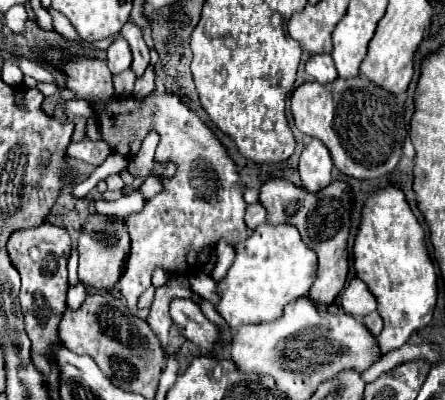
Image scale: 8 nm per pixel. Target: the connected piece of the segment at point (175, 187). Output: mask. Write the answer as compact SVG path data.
M50 50L48 56L56 64L56 68L60 68L68 76L68 88L74 90L78 98L100 98L104 102L104 108L94 108L94 110L100 118L100 128L102 128L104 142L110 144L118 154L122 154L124 158L130 160L140 150L140 144L146 138L146 134L150 130L156 130L160 134L156 160L158 162L172 160L172 162L178 164L176 176L172 180L162 180L162 186L164 186L162 194L148 200L144 210L140 214L132 214L124 224L124 228L128 230L128 234L132 238L132 250L130 250L130 256L128 256L126 272L120 278L120 292L122 292L122 298L126 300L130 310L136 310L136 302L138 302L140 294L150 286L150 276L152 276L152 270L156 266L164 268L168 274L178 272L178 274L184 274L184 276L194 276L200 268L198 266L198 252L202 248L216 246L216 242L220 238L226 238L232 246L238 246L240 242L244 242L248 238L248 228L244 224L246 202L244 202L242 190L238 186L236 166L230 160L230 156L226 154L226 148L220 144L220 140L210 132L210 128L206 124L202 124L200 118L196 114L192 114L176 94L154 92L154 94L146 96L144 100L116 98L114 96L114 86L112 86L112 72L108 70L104 60L80 58L80 60L62 62L62 58L66 58L66 54L60 52L60 50Z

